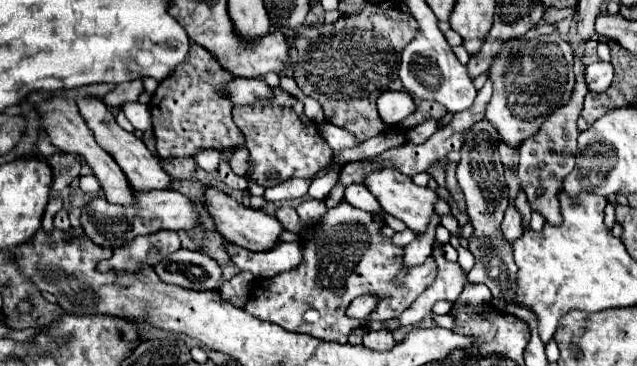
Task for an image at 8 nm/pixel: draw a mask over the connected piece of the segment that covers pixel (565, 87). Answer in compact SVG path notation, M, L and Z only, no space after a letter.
M519 37L513 39L495 59L495 63L491 65L491 75L489 79L493 81L493 97L487 105L487 119L491 121L491 125L495 125L495 129L499 131L503 143L507 143L509 147L517 149L525 139L533 137L539 127L543 125L543 121L559 107L567 105L567 101L571 99L571 91L575 85L575 71L573 71L573 47L567 41L543 41L543 39L531 39L531 37Z

